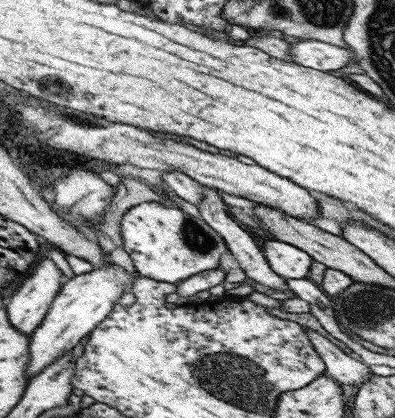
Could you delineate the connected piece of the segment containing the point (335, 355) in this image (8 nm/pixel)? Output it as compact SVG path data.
M304 326L304 333L310 339L314 351L318 353L325 365L325 374L328 374L338 384L355 385L360 387L362 382L372 378L372 371L369 367L359 362L337 346L332 344L326 337L312 331Z

